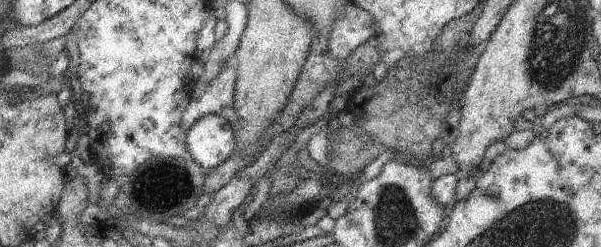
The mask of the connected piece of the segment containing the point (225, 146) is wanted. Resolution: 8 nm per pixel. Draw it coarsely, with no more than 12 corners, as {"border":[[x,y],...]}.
{"border":[[206,114],[188,132],[204,168],[220,167],[238,147],[232,123]]}

